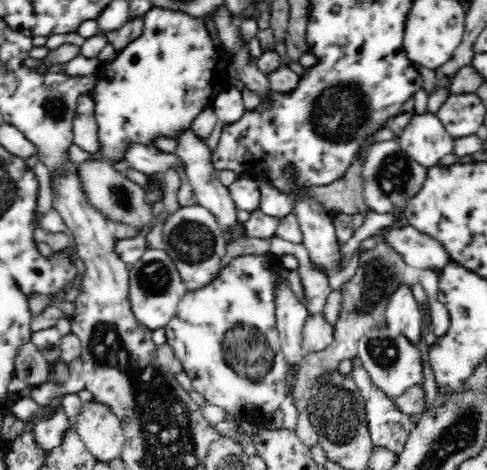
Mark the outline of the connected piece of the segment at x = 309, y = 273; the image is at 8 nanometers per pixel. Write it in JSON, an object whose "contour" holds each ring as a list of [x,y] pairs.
{"contour":[[[273,236],[269,250],[274,256],[282,257],[290,254],[297,258],[297,271],[300,277],[306,309],[312,315],[322,314],[331,288],[329,279],[321,271],[317,271],[310,261],[308,251],[303,243],[291,243],[280,236]]]}

